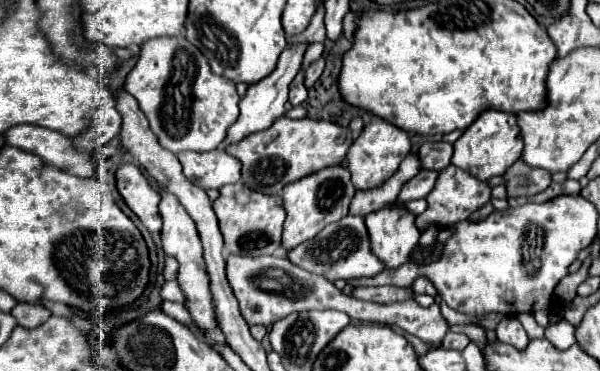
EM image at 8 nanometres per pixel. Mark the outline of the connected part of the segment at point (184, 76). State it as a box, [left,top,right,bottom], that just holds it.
[124,37,240,155]

